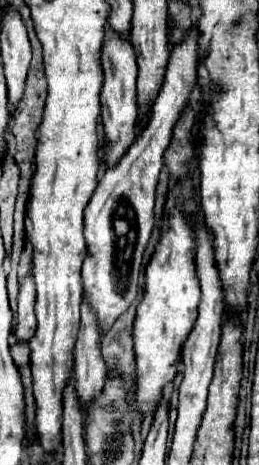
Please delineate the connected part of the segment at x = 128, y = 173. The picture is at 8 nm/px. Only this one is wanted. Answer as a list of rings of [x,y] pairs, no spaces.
[[[193,26],[189,30],[189,36],[185,38],[185,44],[173,48],[165,74],[165,84],[159,92],[159,98],[155,100],[147,128],[125,152],[117,168],[109,168],[103,174],[97,192],[85,208],[87,258],[83,264],[83,286],[87,304],[97,316],[101,336],[131,306],[139,290],[139,270],[143,262],[143,252],[151,240],[151,232],[155,226],[155,188],[159,180],[159,170],[163,166],[165,144],[169,144],[173,122],[177,122],[181,108],[189,102],[189,98],[193,96],[193,88],[197,86],[197,36],[197,28]]]

